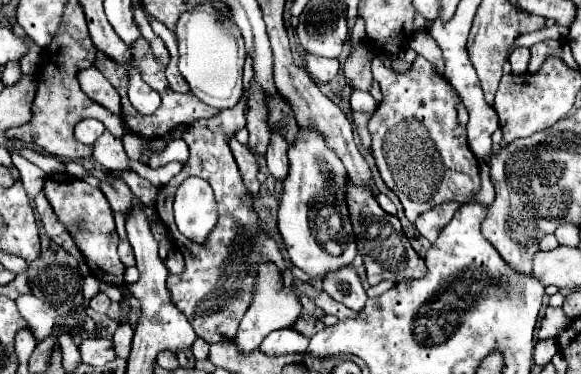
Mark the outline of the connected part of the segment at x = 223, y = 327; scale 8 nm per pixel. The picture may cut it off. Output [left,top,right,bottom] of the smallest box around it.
[155,55,285,339]

